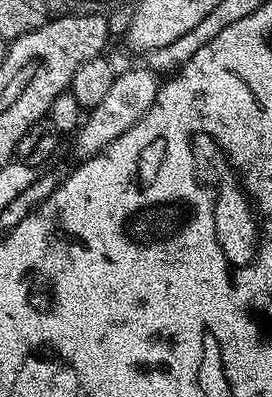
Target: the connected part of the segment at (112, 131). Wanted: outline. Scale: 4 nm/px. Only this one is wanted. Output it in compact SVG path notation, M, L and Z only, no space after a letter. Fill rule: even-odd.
M133 65L128 71L118 72L113 86L109 88L109 94L98 105L86 112L83 122L74 132L73 138L75 138L75 151L79 154L78 158L91 159L97 153L101 153L101 149L117 141L121 133L133 129L133 125L137 125L137 121L141 121L141 117L145 117L145 113L153 105L160 86L160 76L146 65L140 65L140 67Z

